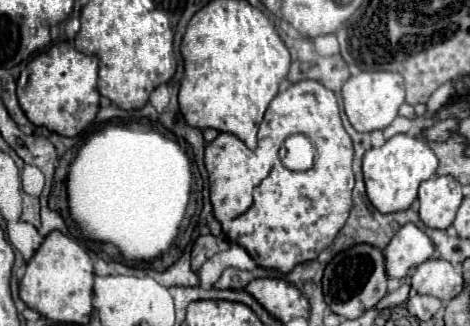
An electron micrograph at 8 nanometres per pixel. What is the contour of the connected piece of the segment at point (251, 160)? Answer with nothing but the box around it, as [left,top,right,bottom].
[204,80,354,274]

